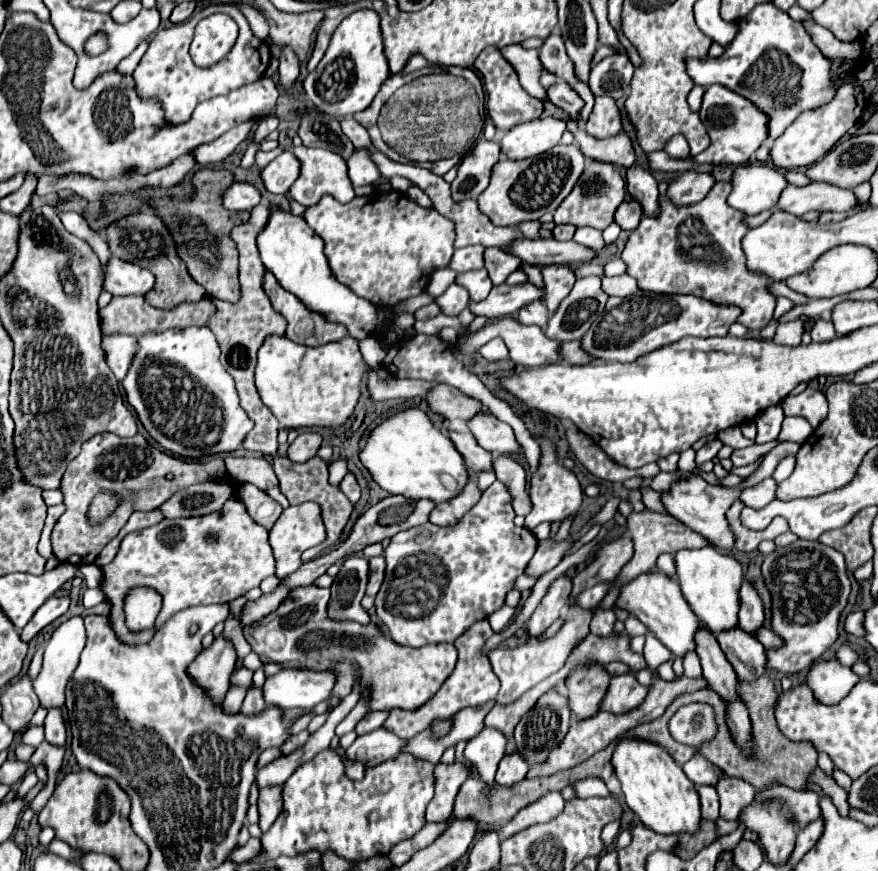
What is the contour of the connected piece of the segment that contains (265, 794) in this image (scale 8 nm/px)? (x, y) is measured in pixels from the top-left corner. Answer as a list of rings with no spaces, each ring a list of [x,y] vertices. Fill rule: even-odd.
[[[271,786],[271,788],[261,788],[259,790],[259,828],[261,832],[267,832],[271,824],[275,824],[275,818],[283,810],[283,800],[281,800],[281,786]]]

